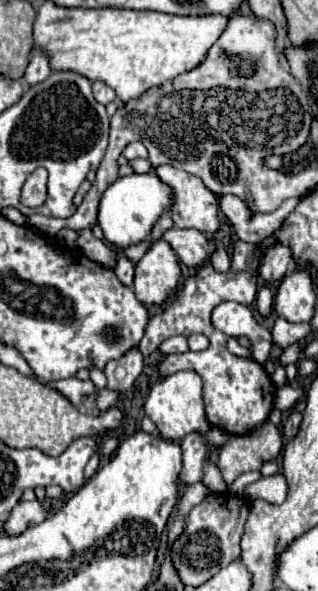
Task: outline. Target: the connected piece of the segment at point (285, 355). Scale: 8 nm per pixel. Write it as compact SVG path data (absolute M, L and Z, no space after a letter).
M294 343L294 345L290 345L288 349L284 349L284 351L282 351L282 355L280 355L282 365L296 363L296 361L298 361L298 353L300 353L300 343Z

